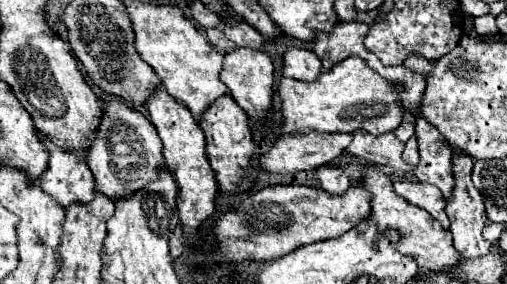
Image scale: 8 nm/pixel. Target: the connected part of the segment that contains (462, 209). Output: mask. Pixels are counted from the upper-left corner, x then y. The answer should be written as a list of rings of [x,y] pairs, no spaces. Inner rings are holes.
[[[455,154],[453,156],[453,178],[455,178],[455,186],[453,186],[453,194],[447,200],[445,212],[451,220],[451,234],[453,234],[453,244],[455,248],[461,252],[461,256],[465,258],[477,258],[477,256],[485,256],[489,252],[491,242],[487,242],[483,238],[483,228],[487,226],[487,214],[485,214],[485,206],[483,206],[483,198],[479,194],[479,190],[473,186],[471,182],[471,170],[473,170],[473,158],[469,158],[467,154]]]

